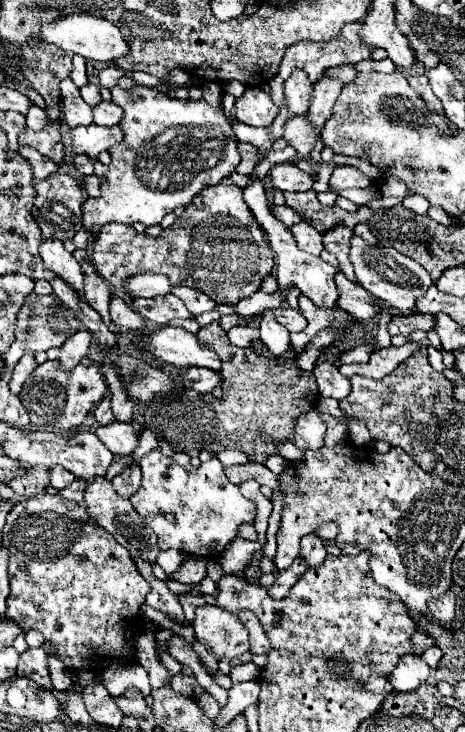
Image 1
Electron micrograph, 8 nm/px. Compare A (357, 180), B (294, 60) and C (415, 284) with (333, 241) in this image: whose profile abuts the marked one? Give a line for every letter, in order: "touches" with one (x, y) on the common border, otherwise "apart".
A: apart
B: apart
C: touches (349, 258)

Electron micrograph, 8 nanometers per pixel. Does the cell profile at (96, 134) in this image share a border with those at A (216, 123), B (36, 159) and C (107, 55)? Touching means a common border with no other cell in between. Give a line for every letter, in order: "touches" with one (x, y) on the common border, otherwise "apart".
A: touches (122, 137)
B: apart
C: apart

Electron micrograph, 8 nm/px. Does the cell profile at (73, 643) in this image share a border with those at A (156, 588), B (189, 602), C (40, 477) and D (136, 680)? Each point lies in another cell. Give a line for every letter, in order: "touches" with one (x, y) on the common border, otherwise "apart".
A: touches (142, 576)
B: apart
C: touches (32, 497)
D: touches (117, 665)

